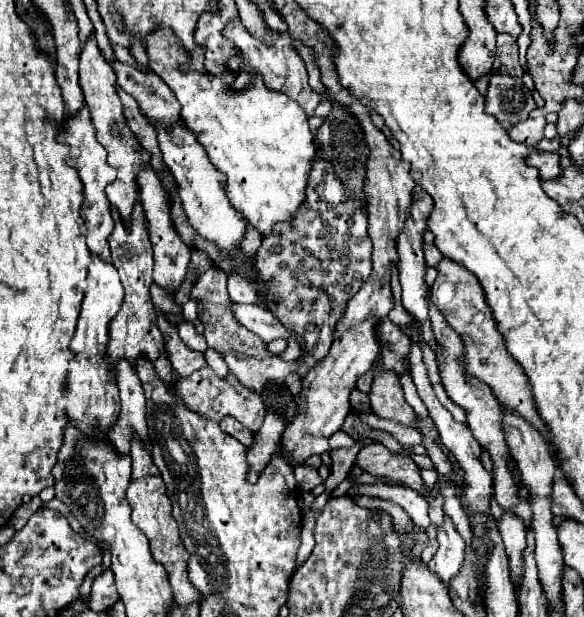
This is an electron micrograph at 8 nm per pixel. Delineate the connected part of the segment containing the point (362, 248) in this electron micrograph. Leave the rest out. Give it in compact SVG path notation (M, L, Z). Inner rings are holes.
M317 154L309 176L307 200L297 212L297 218L291 224L277 224L277 234L263 238L255 254L257 272L267 282L271 312L289 330L301 334L311 352L309 358L301 358L303 364L297 372L301 378L327 354L333 342L333 330L349 298L353 298L361 282L373 272L373 244L369 234L365 234L365 226L367 212L355 198L345 194L343 184L333 176L333 166Z

